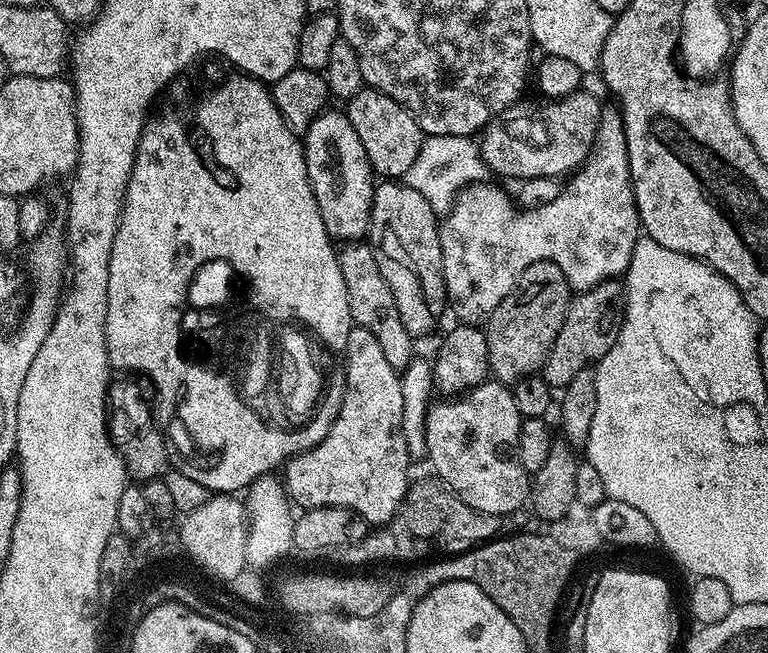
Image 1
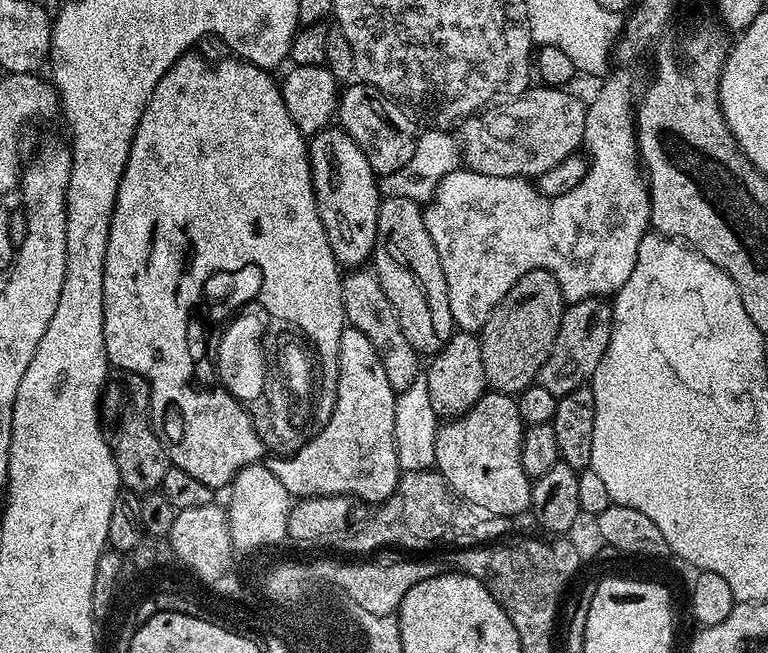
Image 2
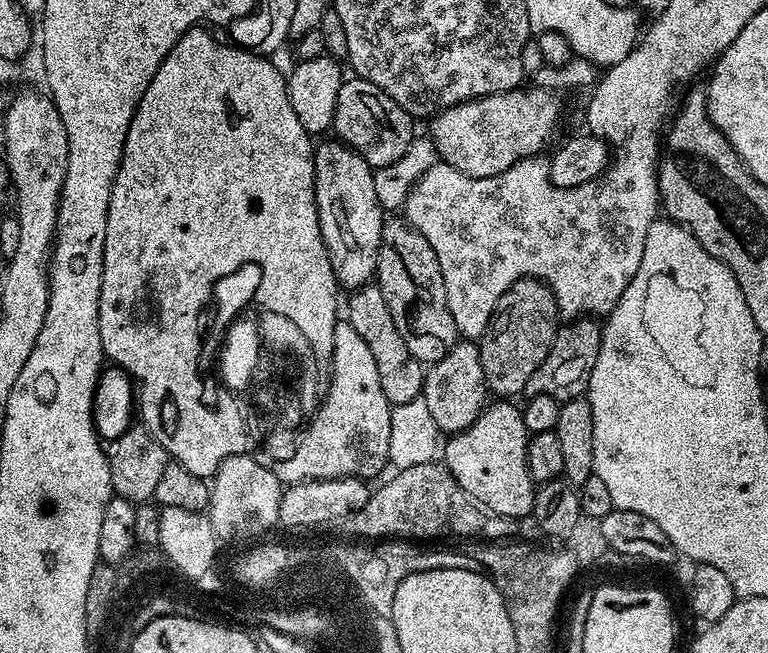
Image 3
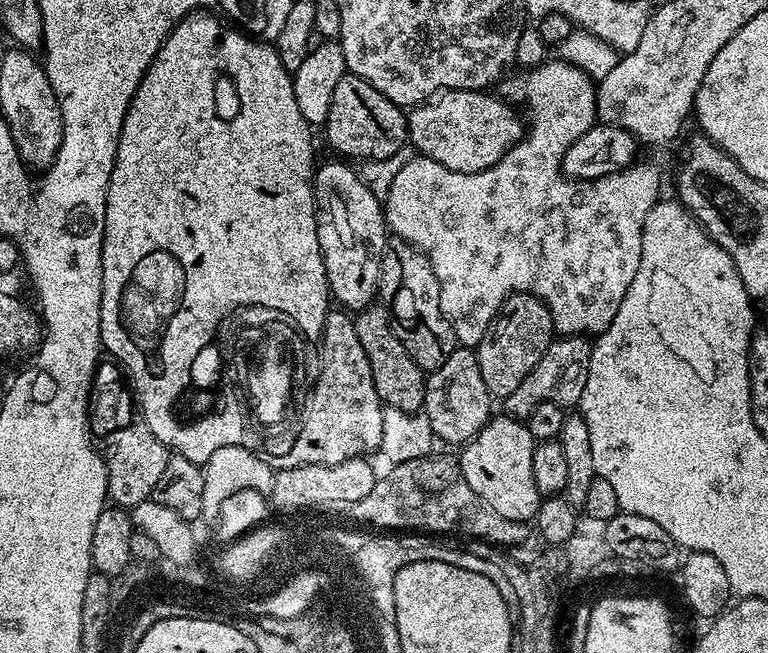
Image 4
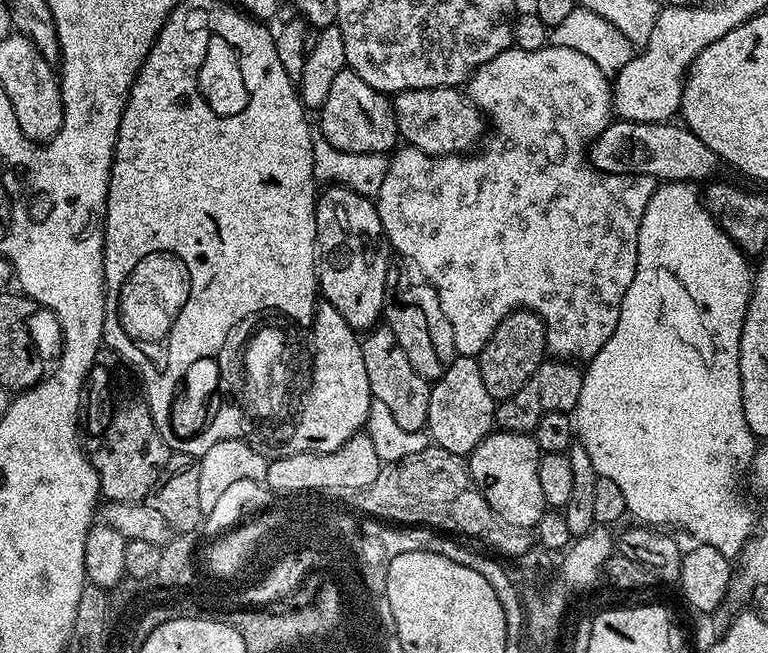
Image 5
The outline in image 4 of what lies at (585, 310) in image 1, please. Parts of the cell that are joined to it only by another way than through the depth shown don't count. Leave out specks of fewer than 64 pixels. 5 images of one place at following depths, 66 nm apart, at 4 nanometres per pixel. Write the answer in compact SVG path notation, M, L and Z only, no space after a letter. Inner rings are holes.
M560 336L553 339L542 354L538 364L519 383L512 394L502 400L503 411L517 420L527 421L534 409L546 402L554 402L566 410L579 405L582 390L586 390L586 374L590 374L590 354L592 344L583 336Z

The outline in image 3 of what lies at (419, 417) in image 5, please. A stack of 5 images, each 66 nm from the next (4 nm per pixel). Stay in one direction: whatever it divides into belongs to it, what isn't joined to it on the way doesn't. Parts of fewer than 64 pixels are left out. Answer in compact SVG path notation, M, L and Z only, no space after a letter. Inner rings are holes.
M372 282L357 288L348 300L348 316L346 322L354 326L366 346L370 346L370 355L378 366L378 378L382 381L382 390L391 405L402 405L413 402L422 396L424 391L425 365L420 363L414 354L410 354L402 334L398 334L398 326L394 326L394 314L390 314L388 300L382 298L382 290Z

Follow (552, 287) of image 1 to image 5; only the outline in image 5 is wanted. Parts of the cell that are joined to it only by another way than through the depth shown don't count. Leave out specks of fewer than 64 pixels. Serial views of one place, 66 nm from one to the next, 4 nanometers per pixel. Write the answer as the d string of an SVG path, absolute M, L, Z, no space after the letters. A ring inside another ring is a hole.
M524 309L508 315L495 328L494 334L487 340L478 357L482 382L485 383L492 400L499 402L516 394L533 376L534 370L544 362L546 353L545 324L540 316Z

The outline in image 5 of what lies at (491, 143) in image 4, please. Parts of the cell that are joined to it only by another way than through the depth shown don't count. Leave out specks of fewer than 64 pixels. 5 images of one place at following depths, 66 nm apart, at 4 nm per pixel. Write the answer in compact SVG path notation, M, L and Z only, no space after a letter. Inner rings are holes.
M459 87L397 92L392 100L392 109L396 115L400 140L407 147L417 148L431 156L468 154L477 147L475 144L480 139L485 139L486 117L480 107Z

